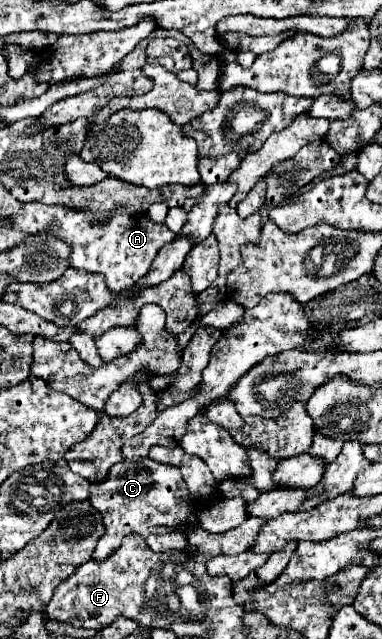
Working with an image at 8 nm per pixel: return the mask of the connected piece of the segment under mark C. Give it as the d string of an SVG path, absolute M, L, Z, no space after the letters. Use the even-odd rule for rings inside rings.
M149 457L141 459L127 459L123 463L117 463L107 479L103 483L91 485L91 497L89 503L103 515L105 535L99 539L97 549L93 553L93 559L107 559L117 547L121 547L121 541L129 533L137 535L165 535L169 531L175 531L175 527L185 525L191 511L191 499L187 485L181 477L179 467L165 465L151 461Z

